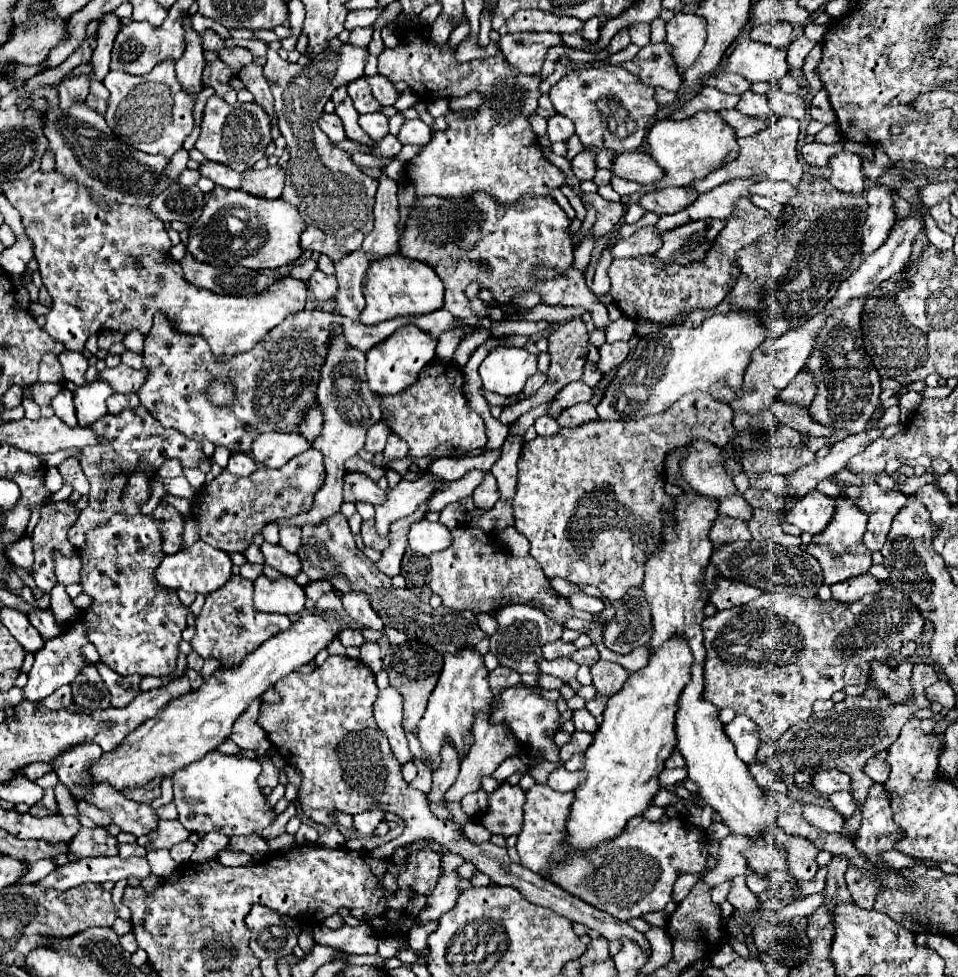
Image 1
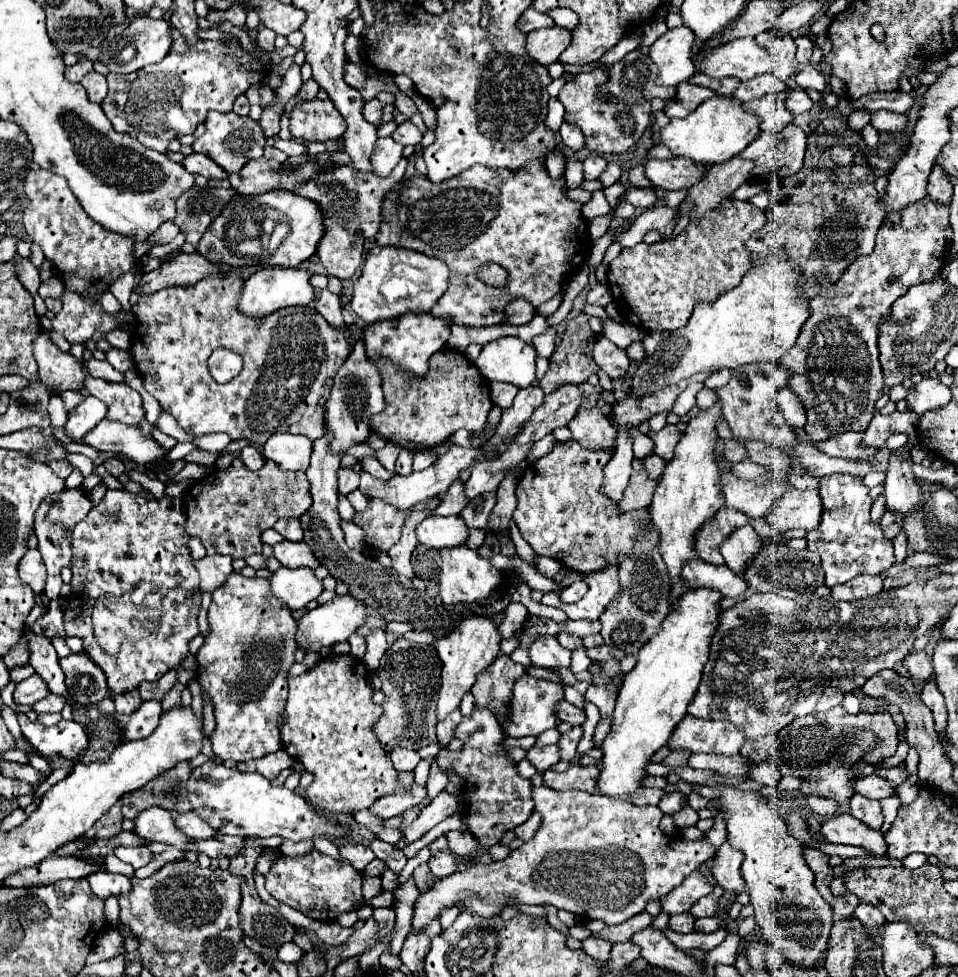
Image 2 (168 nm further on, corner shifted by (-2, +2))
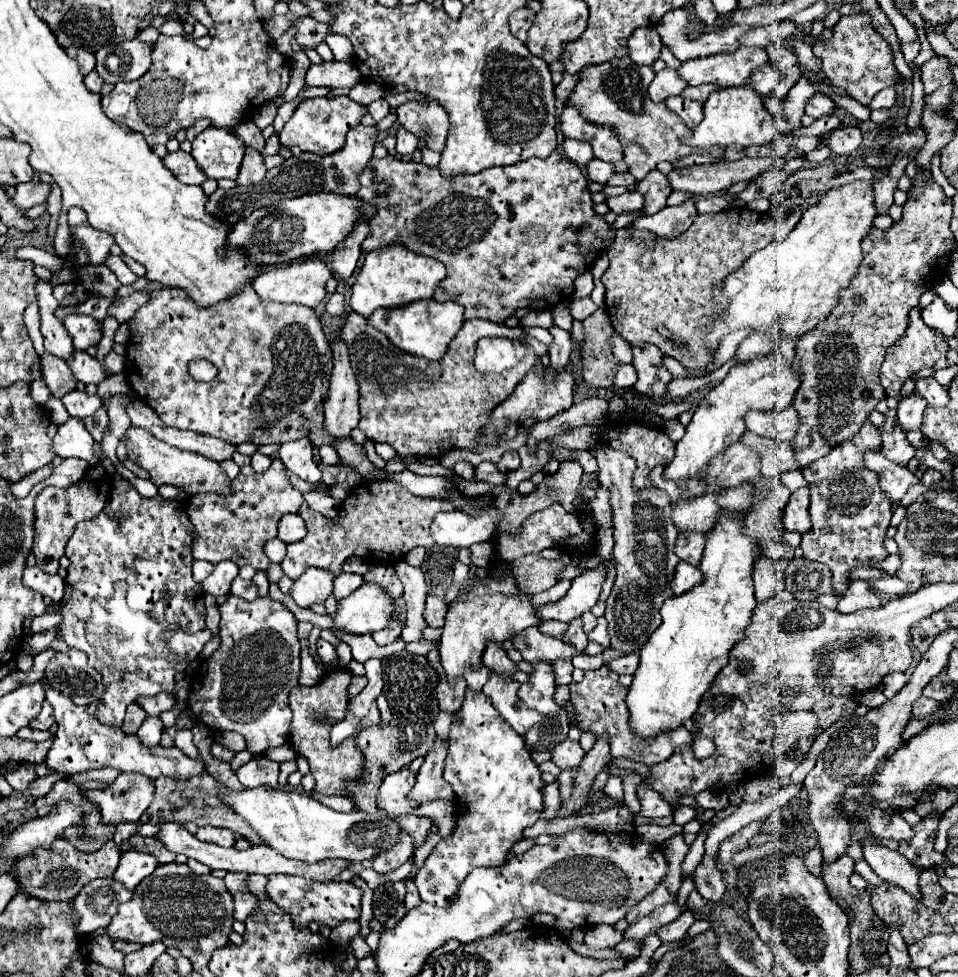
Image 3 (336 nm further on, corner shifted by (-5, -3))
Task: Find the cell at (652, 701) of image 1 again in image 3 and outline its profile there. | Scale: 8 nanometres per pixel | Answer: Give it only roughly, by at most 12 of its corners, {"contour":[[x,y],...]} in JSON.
{"contour":[[728,488],[698,566],[662,604],[628,688],[642,738],[678,728],[744,640],[758,604],[744,532]]}

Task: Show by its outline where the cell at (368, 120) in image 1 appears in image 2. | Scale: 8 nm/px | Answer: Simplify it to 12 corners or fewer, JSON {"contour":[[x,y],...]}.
{"contour":[[377,99],[367,101],[363,117],[377,125],[381,121],[383,103]]}

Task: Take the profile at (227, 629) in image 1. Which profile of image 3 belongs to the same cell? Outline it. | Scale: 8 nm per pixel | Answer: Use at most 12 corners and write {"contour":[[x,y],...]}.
{"contour":[[228,596],[188,710],[260,756],[288,738],[296,618]]}

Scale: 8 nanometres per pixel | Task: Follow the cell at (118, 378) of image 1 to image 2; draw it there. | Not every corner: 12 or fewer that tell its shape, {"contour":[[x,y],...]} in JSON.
{"contour":[[91,359],[85,367],[93,377],[125,383],[125,375],[107,361]]}

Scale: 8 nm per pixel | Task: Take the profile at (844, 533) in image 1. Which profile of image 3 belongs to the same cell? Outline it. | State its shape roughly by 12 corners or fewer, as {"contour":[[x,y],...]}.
{"contour":[[874,410],[830,454],[802,468],[812,530],[804,558],[826,564],[842,596],[848,570],[886,558],[892,502],[864,452]]}

